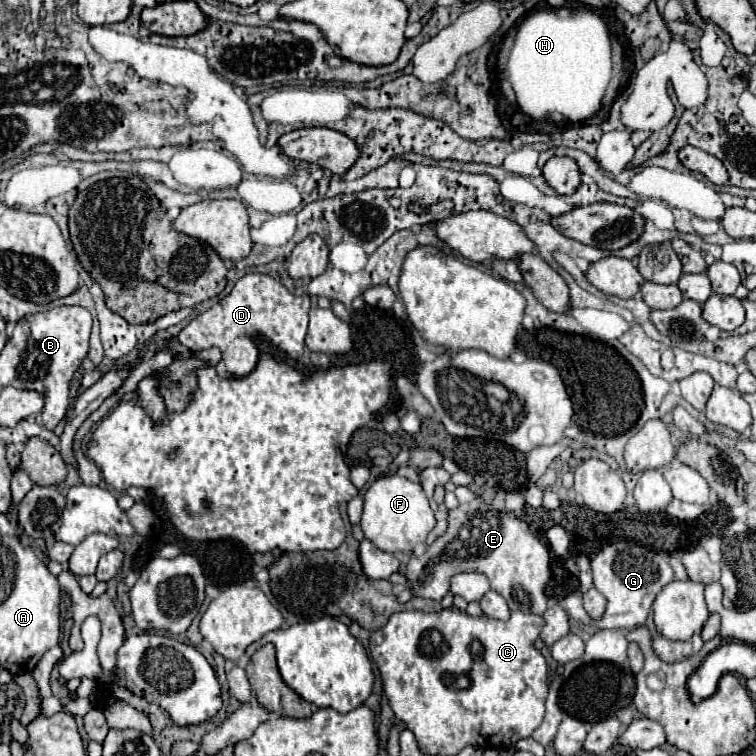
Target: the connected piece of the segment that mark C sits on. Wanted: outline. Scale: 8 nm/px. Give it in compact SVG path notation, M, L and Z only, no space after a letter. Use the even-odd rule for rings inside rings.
M451 607L439 613L399 611L391 615L385 627L371 633L369 651L383 679L383 693L395 717L413 731L423 755L457 755L467 745L479 749L509 749L519 739L531 737L543 721L549 691L547 661L533 645L541 627L543 619L531 613L513 611L507 621L497 621L493 617L473 617ZM429 629L441 631L449 645L439 659L429 659L419 653L421 635Z

